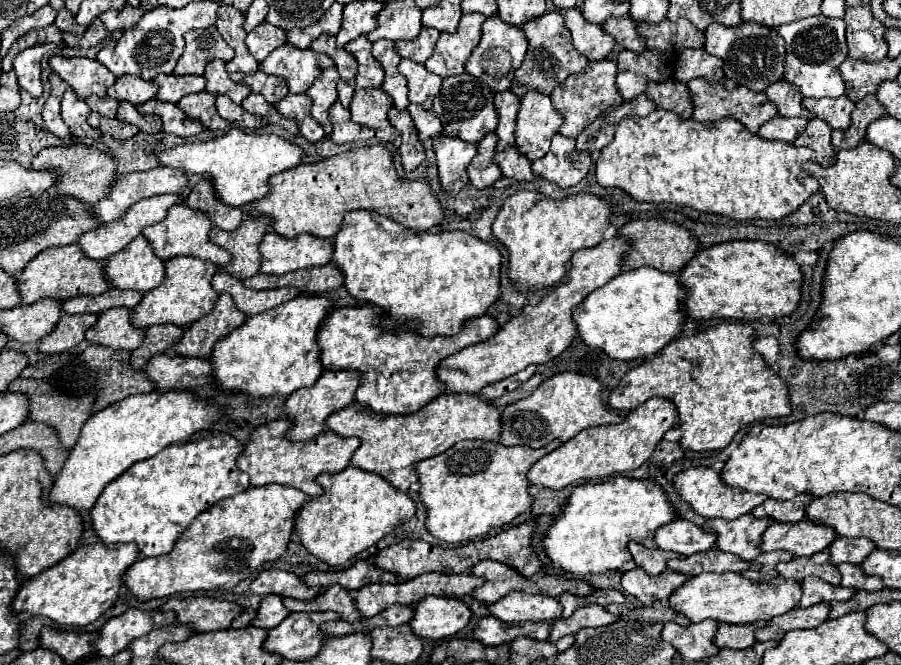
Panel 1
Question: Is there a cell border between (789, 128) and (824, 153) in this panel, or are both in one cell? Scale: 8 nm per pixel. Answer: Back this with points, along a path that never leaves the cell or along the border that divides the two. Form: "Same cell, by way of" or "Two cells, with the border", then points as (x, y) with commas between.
Two cells, with the border (794, 144), (794, 141), (802, 134), (802, 131), (804, 131), (804, 129), (807, 127), (809, 120)

